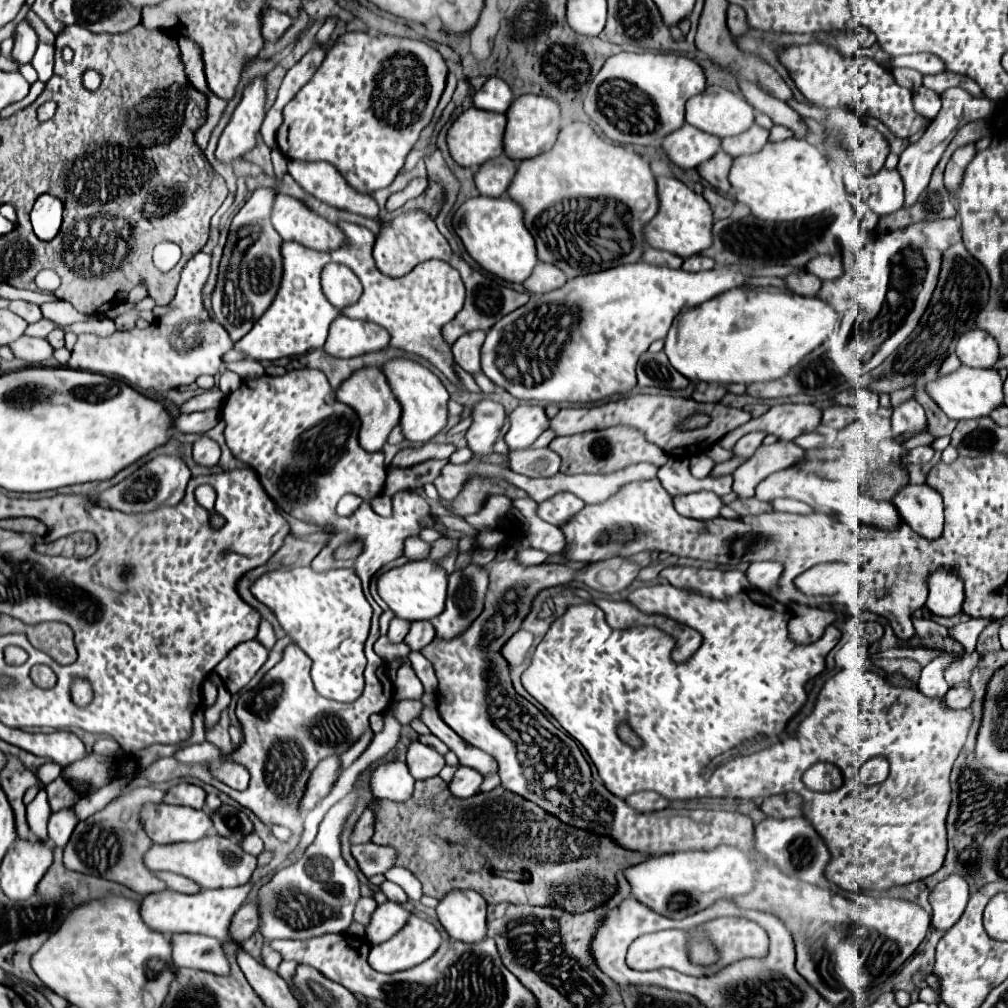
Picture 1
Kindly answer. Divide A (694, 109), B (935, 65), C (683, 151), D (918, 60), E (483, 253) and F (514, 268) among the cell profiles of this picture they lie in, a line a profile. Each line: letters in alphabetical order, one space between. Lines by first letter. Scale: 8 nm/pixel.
A
B D
C
E F

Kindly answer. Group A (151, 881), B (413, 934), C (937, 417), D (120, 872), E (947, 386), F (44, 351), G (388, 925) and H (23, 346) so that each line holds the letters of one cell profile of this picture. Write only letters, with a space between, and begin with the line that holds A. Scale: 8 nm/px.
A D
B
C
E
F H
G

